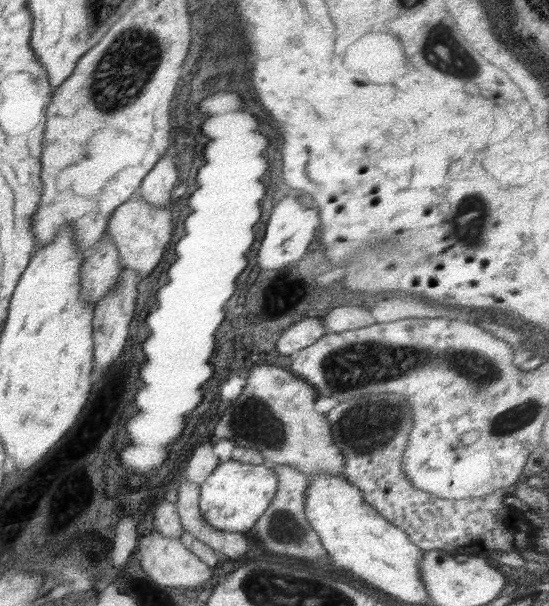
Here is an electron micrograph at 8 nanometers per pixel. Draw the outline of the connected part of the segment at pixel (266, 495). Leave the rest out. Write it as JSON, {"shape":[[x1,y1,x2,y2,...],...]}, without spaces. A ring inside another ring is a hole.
{"shape":[[234,459,220,462,200,488,199,510,202,517,219,530,253,532,255,523,268,509,278,491,278,476,263,464,249,464]]}

